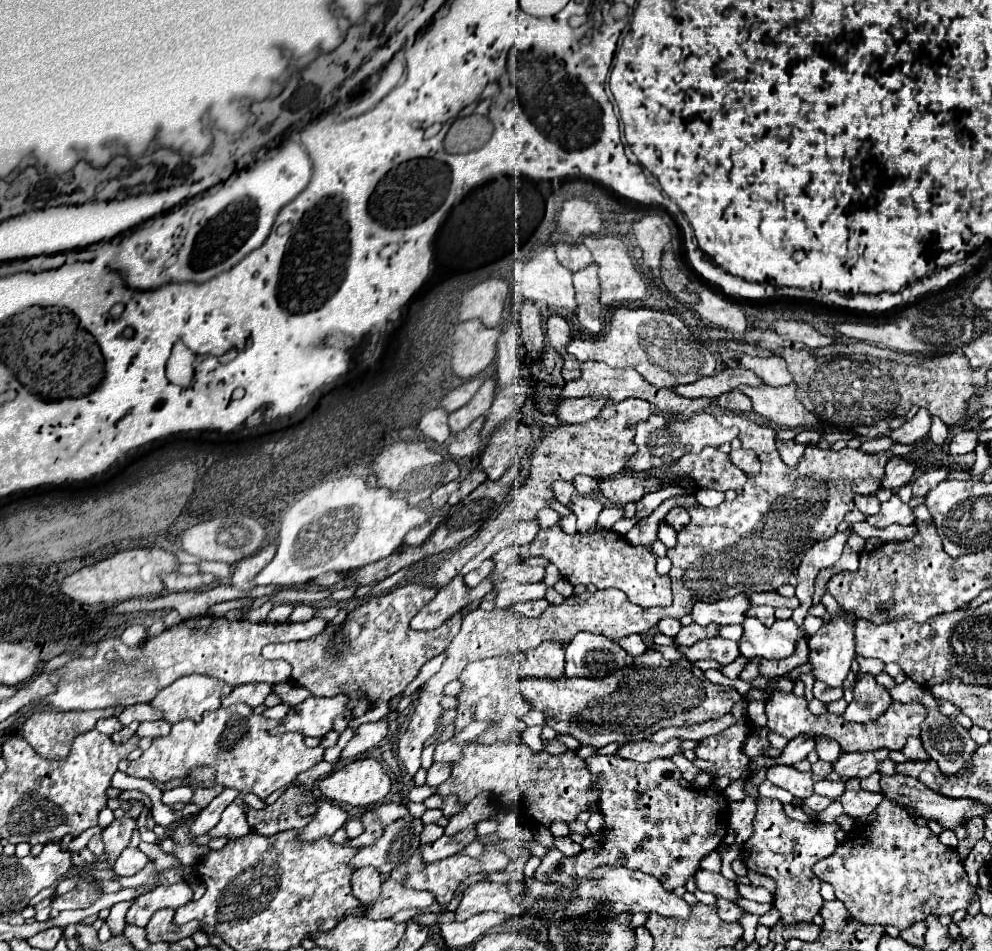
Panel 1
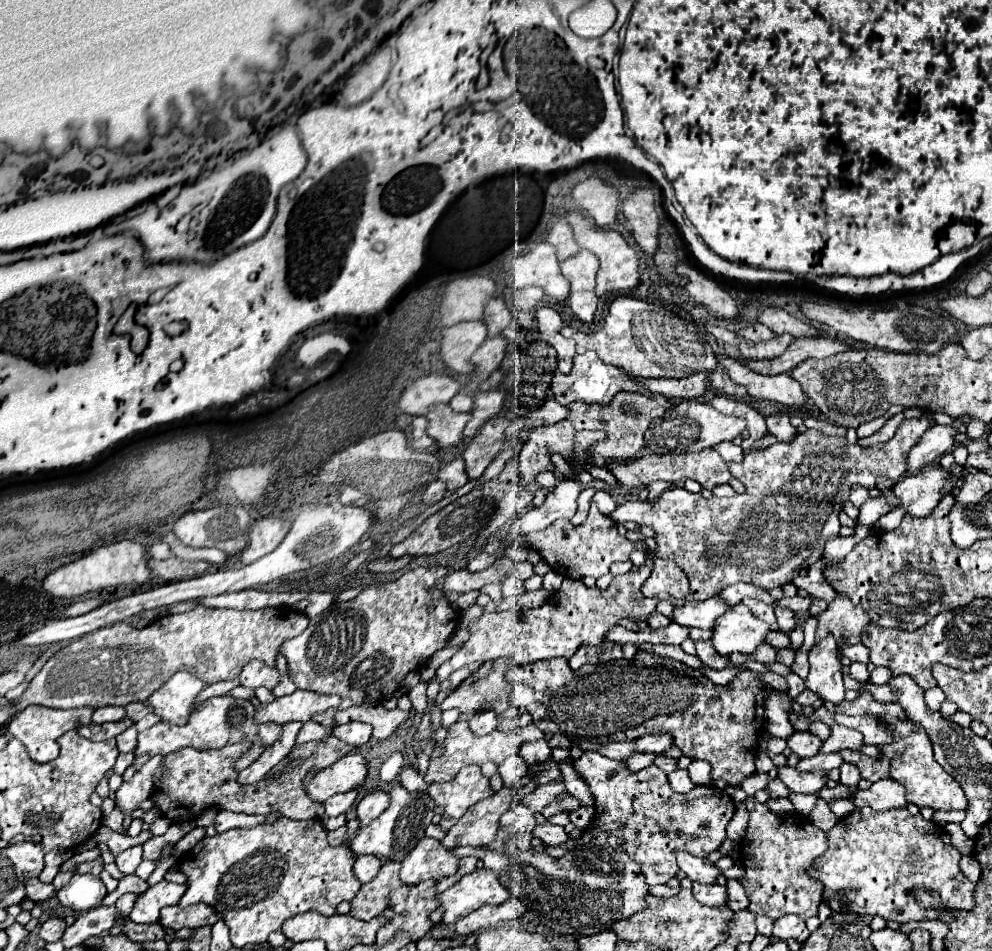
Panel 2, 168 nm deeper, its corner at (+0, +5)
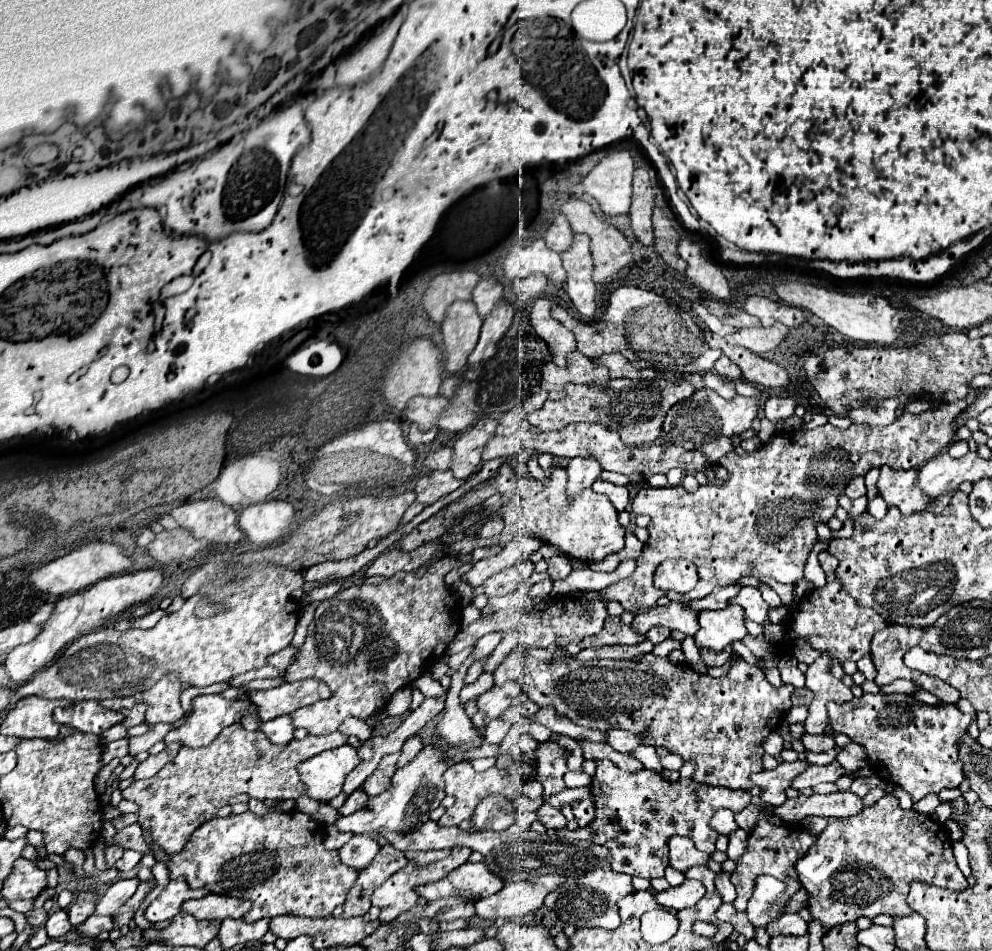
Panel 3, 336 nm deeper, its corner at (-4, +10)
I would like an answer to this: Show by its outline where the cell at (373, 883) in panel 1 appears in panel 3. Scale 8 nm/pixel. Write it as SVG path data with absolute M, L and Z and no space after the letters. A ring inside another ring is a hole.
M354 834L340 848L340 860L342 860L342 864L360 870L360 868L366 868L374 860L378 850L380 850L380 844L378 844L378 840L374 836Z

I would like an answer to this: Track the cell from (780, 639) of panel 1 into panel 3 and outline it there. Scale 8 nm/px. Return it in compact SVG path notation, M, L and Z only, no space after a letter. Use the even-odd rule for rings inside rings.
M728 606L724 610L702 610L698 616L700 632L694 634L696 648L708 648L720 652L734 640L746 636L744 610L740 606Z

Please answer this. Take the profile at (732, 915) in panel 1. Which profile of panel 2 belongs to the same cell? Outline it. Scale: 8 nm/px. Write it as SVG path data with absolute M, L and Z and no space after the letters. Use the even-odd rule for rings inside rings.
M694 883L692 893L694 893L694 897L702 905L720 907L720 905L726 905L728 903L728 893L726 893L726 887L722 887L722 885L702 885L702 883Z

